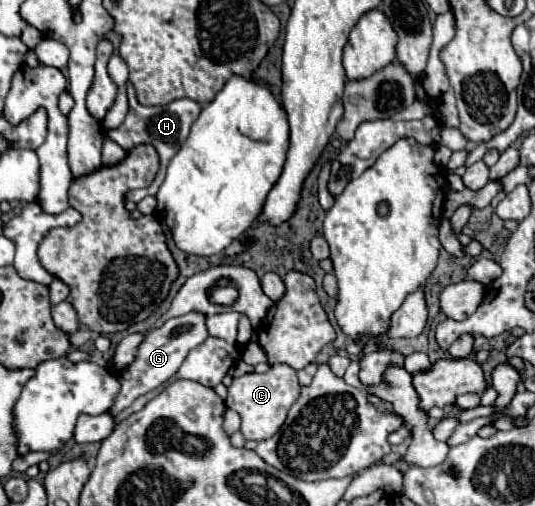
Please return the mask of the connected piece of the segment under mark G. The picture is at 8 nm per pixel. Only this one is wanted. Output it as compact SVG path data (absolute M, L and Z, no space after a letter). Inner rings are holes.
M191 312L191 314L185 314L185 316L169 318L163 326L147 330L143 340L141 340L141 344L139 344L139 348L137 348L135 360L125 370L117 372L117 380L121 384L121 390L119 390L117 398L115 398L109 414L111 416L119 414L121 410L129 408L133 404L133 400L137 400L139 396L147 394L149 390L155 390L163 382L167 382L179 370L179 366L187 358L189 350L199 346L207 336L209 336L209 332L205 328L205 316L199 314L199 312Z

